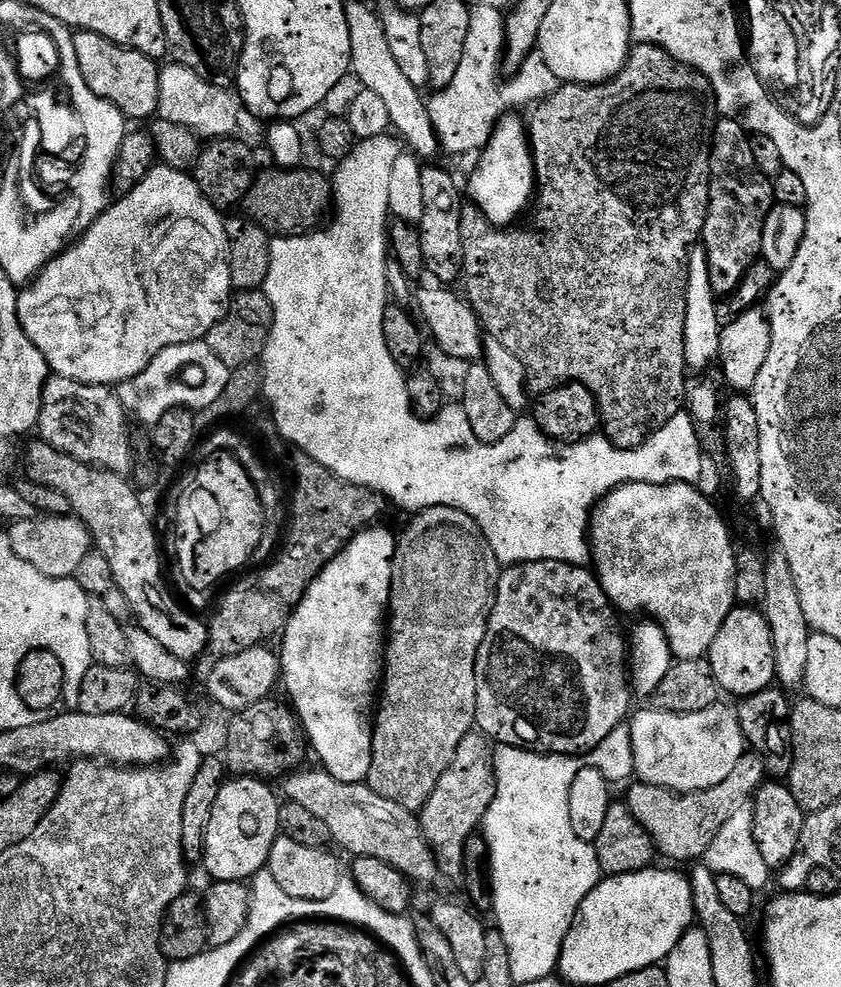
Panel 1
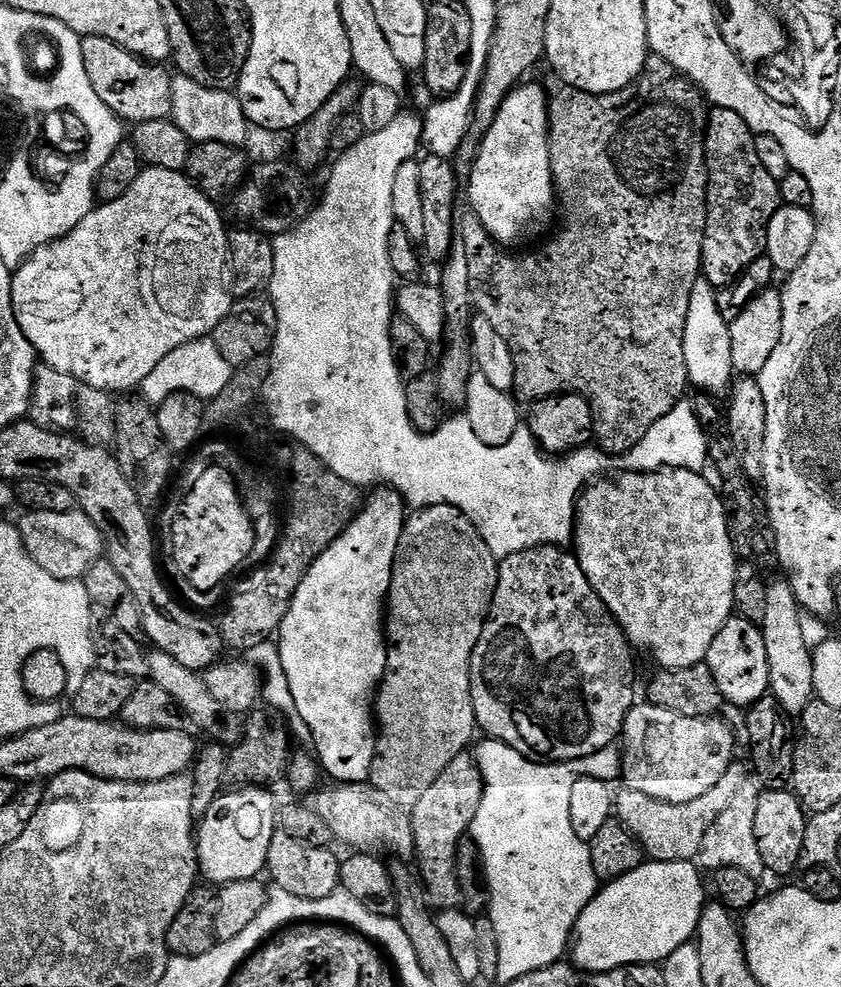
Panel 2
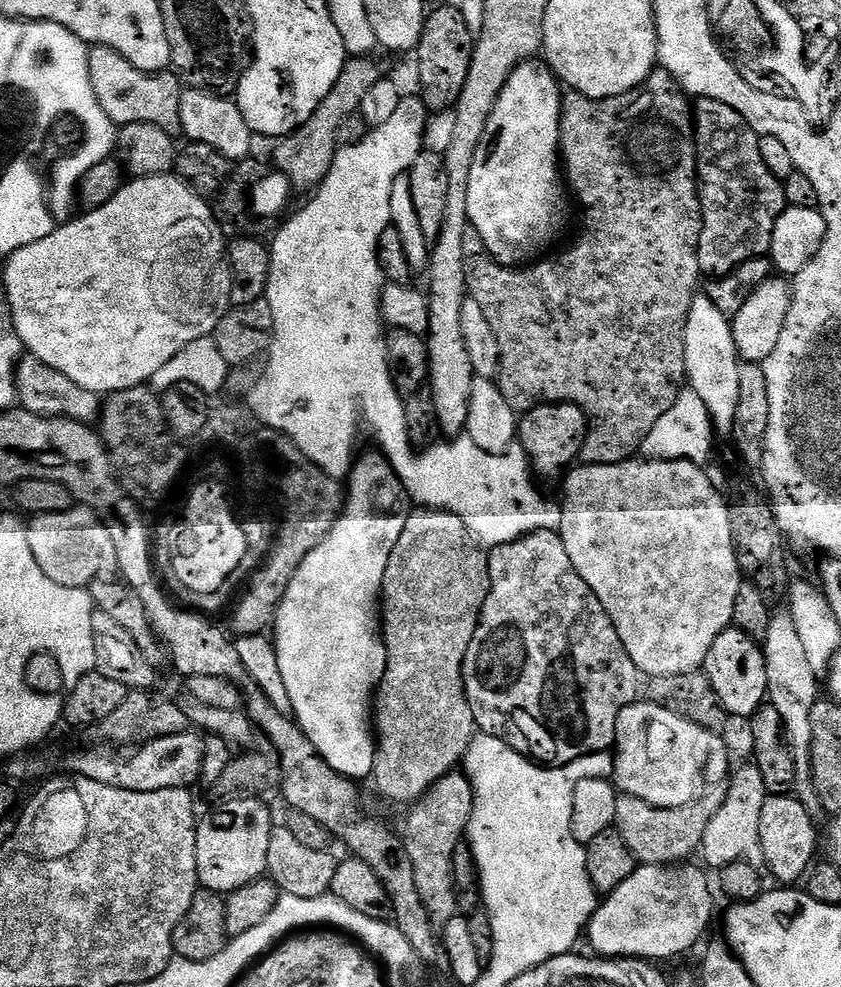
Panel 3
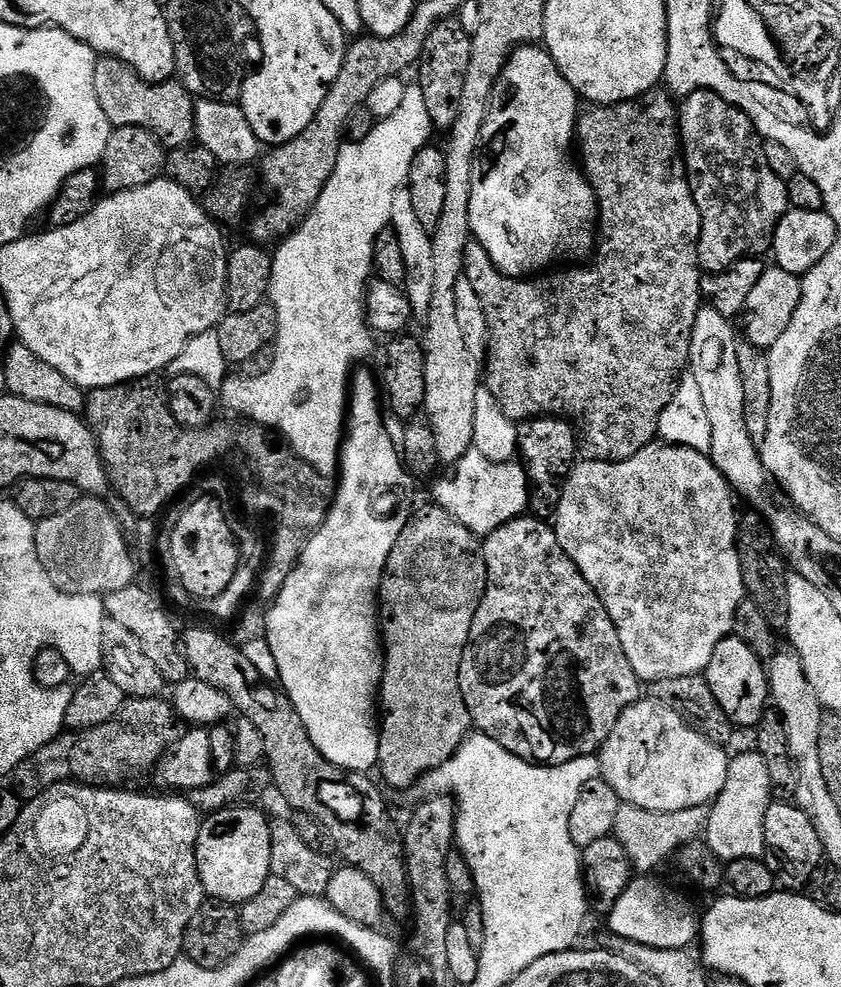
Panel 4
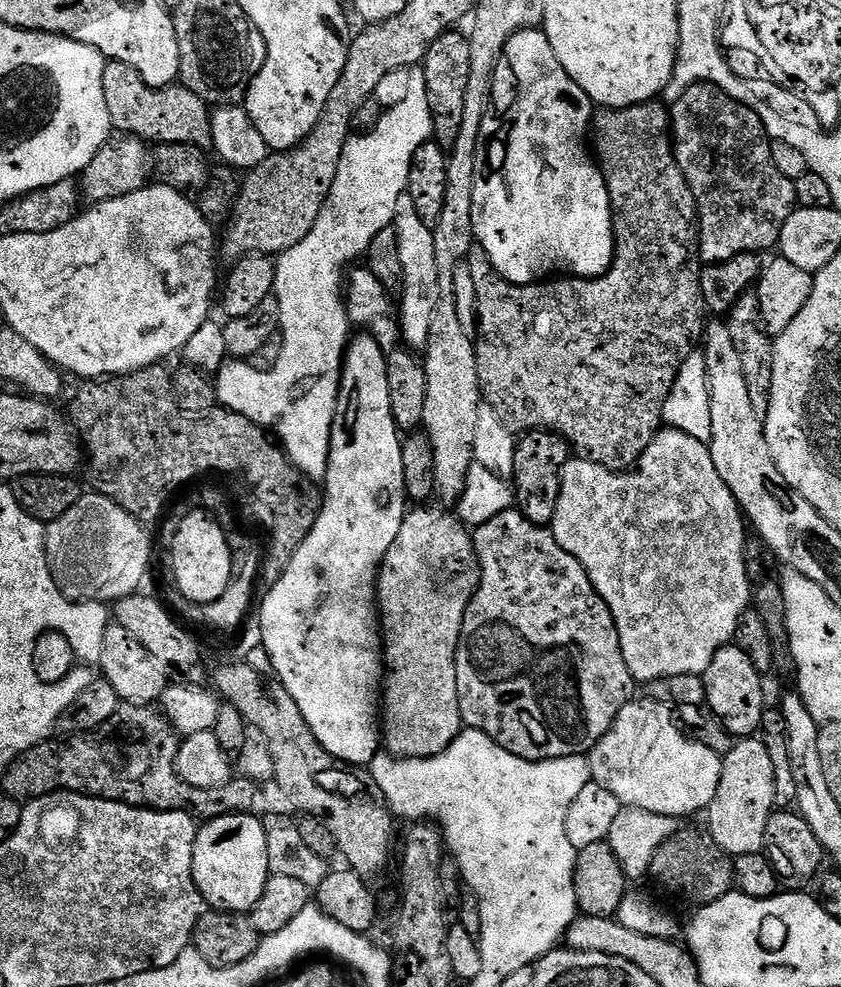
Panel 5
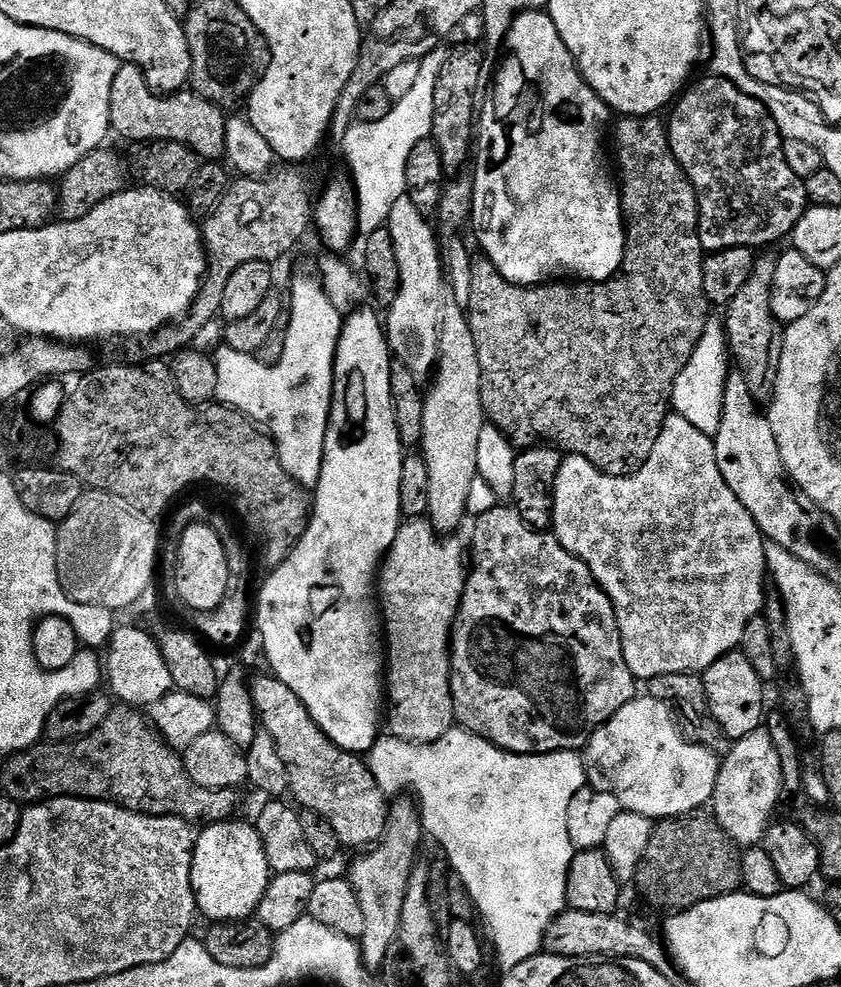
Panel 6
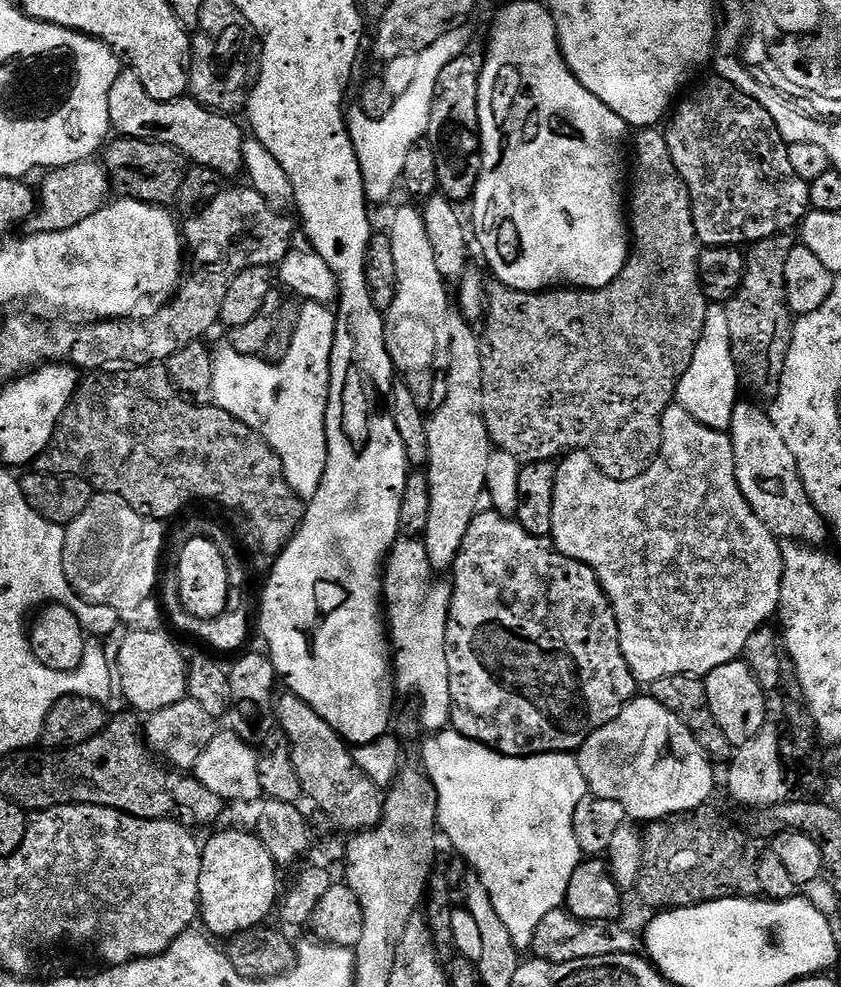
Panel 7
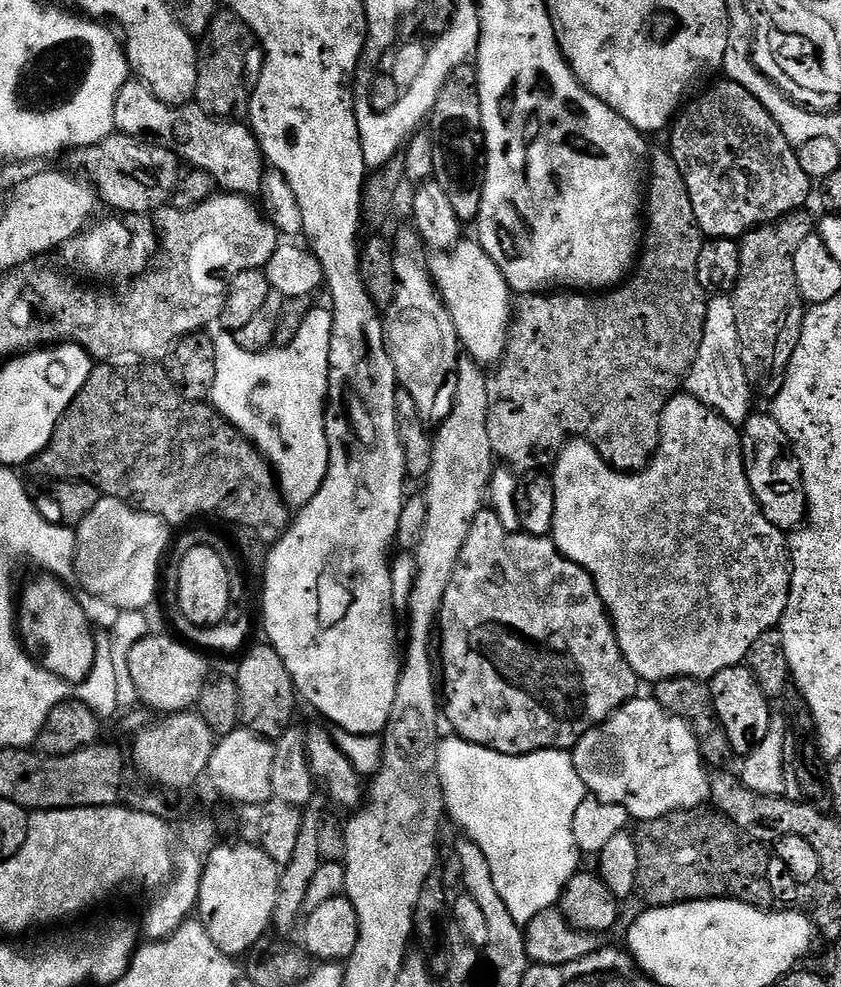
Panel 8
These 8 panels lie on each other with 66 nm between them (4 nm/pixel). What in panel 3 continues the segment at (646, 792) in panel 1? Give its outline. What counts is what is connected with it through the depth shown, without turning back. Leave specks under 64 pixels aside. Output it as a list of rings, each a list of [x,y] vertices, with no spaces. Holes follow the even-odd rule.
[[[712,786],[698,800],[673,808],[655,808],[650,806],[650,802],[642,802],[642,798],[620,794],[614,828],[626,842],[626,846],[630,846],[634,858],[640,864],[676,866],[687,861],[692,851],[695,853],[699,849],[702,834],[706,834],[710,818],[718,814],[727,793],[727,787]]]

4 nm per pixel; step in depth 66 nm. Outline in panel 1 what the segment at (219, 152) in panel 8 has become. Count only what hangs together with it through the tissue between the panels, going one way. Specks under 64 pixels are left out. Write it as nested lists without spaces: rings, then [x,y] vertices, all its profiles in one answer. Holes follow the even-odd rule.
[[[77,31],[73,35],[74,54],[78,54],[78,66],[86,86],[103,100],[109,100],[129,121],[151,121],[158,112],[158,78],[160,68],[157,61],[133,48],[123,48],[121,44],[102,38],[102,34]]]

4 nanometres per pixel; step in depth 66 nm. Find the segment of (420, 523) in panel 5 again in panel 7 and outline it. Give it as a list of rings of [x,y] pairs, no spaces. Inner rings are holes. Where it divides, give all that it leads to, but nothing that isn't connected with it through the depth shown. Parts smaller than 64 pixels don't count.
[[[401,535],[392,545],[384,561],[384,598],[386,627],[390,633],[390,648],[394,653],[394,684],[404,692],[413,692],[420,703],[420,724],[425,733],[443,732],[452,723],[450,702],[450,668],[446,662],[446,626],[452,601],[452,589],[436,580],[437,569],[432,567],[423,539]]]

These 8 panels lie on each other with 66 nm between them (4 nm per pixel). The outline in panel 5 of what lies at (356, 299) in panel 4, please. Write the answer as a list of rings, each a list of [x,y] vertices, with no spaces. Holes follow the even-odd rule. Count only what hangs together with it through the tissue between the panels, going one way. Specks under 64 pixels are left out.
[[[416,74],[410,82],[410,94],[406,94],[406,99],[398,102],[398,106],[387,109],[378,126],[363,134],[349,135],[342,150],[342,162],[338,162],[334,186],[324,209],[318,214],[318,222],[314,222],[314,230],[310,230],[310,234],[306,234],[306,238],[302,238],[298,246],[290,246],[290,250],[281,252],[276,260],[274,295],[280,301],[280,332],[284,335],[282,356],[278,364],[269,373],[259,373],[252,370],[247,362],[232,358],[215,373],[219,407],[242,414],[250,418],[250,422],[259,424],[261,428],[274,434],[293,466],[311,480],[323,482],[328,473],[330,434],[336,413],[336,399],[340,393],[340,369],[344,367],[344,354],[350,343],[350,321],[346,300],[342,295],[346,284],[345,269],[355,265],[359,261],[356,259],[359,256],[361,259],[367,253],[378,230],[393,227],[398,198],[405,196],[408,190],[414,154],[418,146],[429,143],[432,139],[432,115],[426,94],[426,82],[423,75]]]

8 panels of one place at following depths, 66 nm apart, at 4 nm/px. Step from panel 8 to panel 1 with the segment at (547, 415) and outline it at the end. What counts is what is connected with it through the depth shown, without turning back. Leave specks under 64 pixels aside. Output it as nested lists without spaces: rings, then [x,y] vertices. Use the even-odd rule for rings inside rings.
[[[636,44],[628,53],[628,60],[624,63],[624,69],[618,75],[612,77],[606,84],[565,84],[561,83],[556,91],[551,96],[545,96],[531,109],[532,120],[527,121],[528,138],[532,145],[532,160],[536,163],[536,179],[538,181],[538,191],[534,197],[534,212],[536,208],[536,228],[520,228],[521,226],[509,226],[506,228],[498,228],[495,224],[491,224],[480,209],[475,206],[464,206],[460,209],[460,221],[462,222],[462,250],[464,251],[464,270],[462,273],[464,284],[463,291],[466,293],[466,299],[477,316],[480,318],[481,324],[491,335],[498,338],[498,342],[502,342],[502,346],[506,346],[506,350],[510,350],[510,354],[515,354],[518,362],[522,362],[522,366],[526,366],[526,374],[528,375],[528,387],[533,393],[539,394],[549,392],[551,388],[557,388],[563,384],[581,384],[586,386],[586,390],[590,390],[590,394],[594,394],[594,398],[598,402],[598,410],[600,411],[600,428],[602,435],[616,448],[636,448],[639,444],[643,444],[657,428],[664,425],[667,420],[674,418],[674,414],[678,414],[686,404],[686,381],[684,382],[684,372],[689,371],[688,363],[686,362],[686,290],[688,289],[688,259],[692,253],[692,249],[701,243],[704,227],[706,226],[706,218],[708,217],[708,203],[710,202],[710,154],[712,153],[712,131],[716,128],[718,119],[718,109],[716,107],[716,93],[712,91],[712,84],[707,80],[701,72],[696,69],[686,66],[682,62],[678,62],[664,48],[660,48],[657,44]]]

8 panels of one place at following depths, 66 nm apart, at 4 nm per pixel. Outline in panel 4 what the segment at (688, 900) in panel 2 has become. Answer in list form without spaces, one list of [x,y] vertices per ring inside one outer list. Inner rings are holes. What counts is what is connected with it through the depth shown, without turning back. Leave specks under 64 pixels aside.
[[[636,878],[630,886],[626,886],[622,898],[618,898],[618,902],[606,916],[609,926],[612,927],[609,928],[611,935],[621,936],[630,942],[638,942],[642,946],[654,946],[658,950],[688,948],[691,940],[697,939],[702,923],[701,917],[698,912],[696,916],[695,906],[682,893],[675,892],[670,885],[663,884],[660,880],[652,879],[656,878]]]

